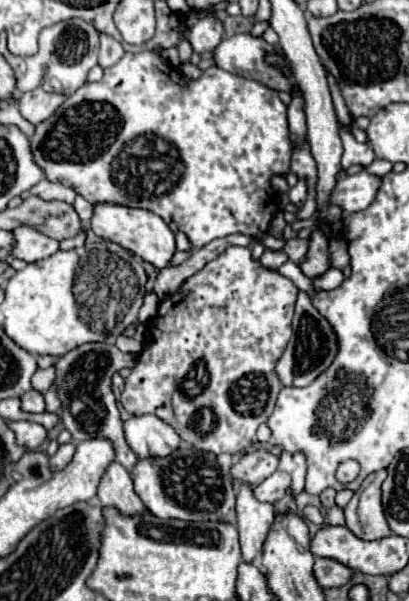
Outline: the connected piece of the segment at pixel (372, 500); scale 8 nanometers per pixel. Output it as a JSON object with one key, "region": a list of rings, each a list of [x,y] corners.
{"region":[[[377,471],[373,481],[367,487],[355,491],[353,499],[343,509],[347,517],[347,527],[365,541],[391,535],[381,507],[381,483],[385,481],[385,477],[385,471]]]}

